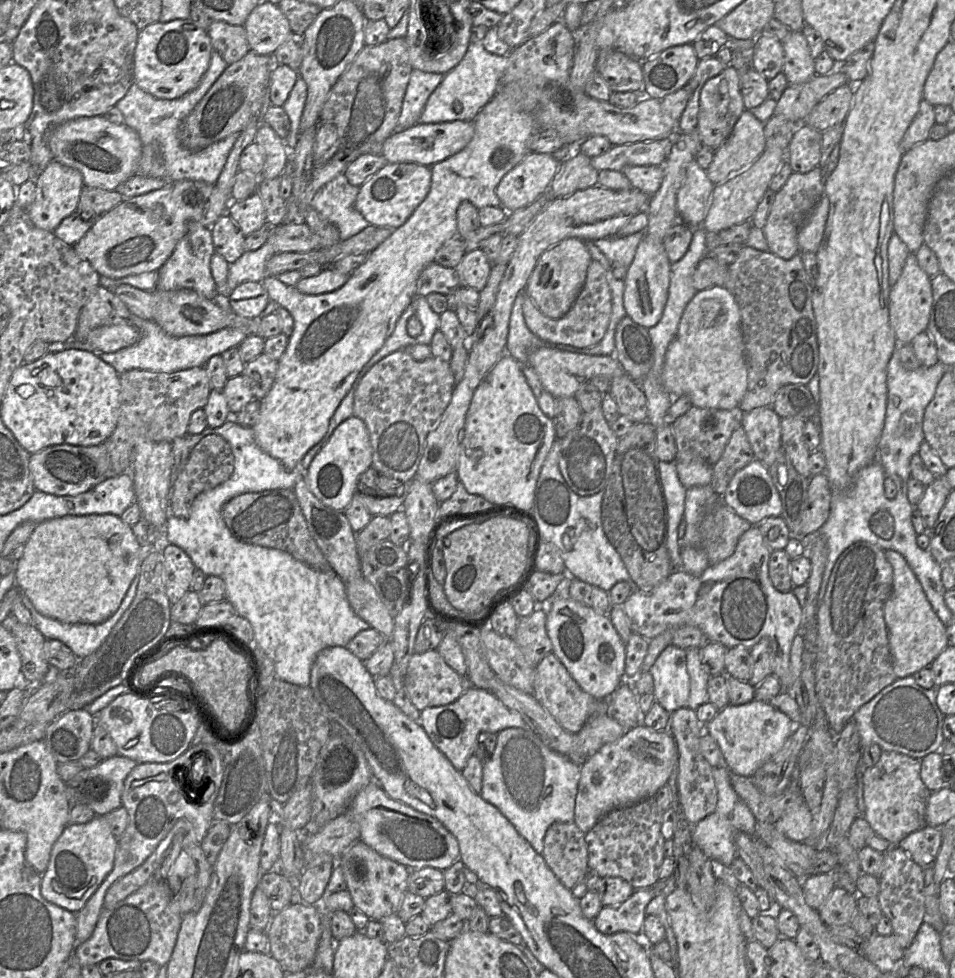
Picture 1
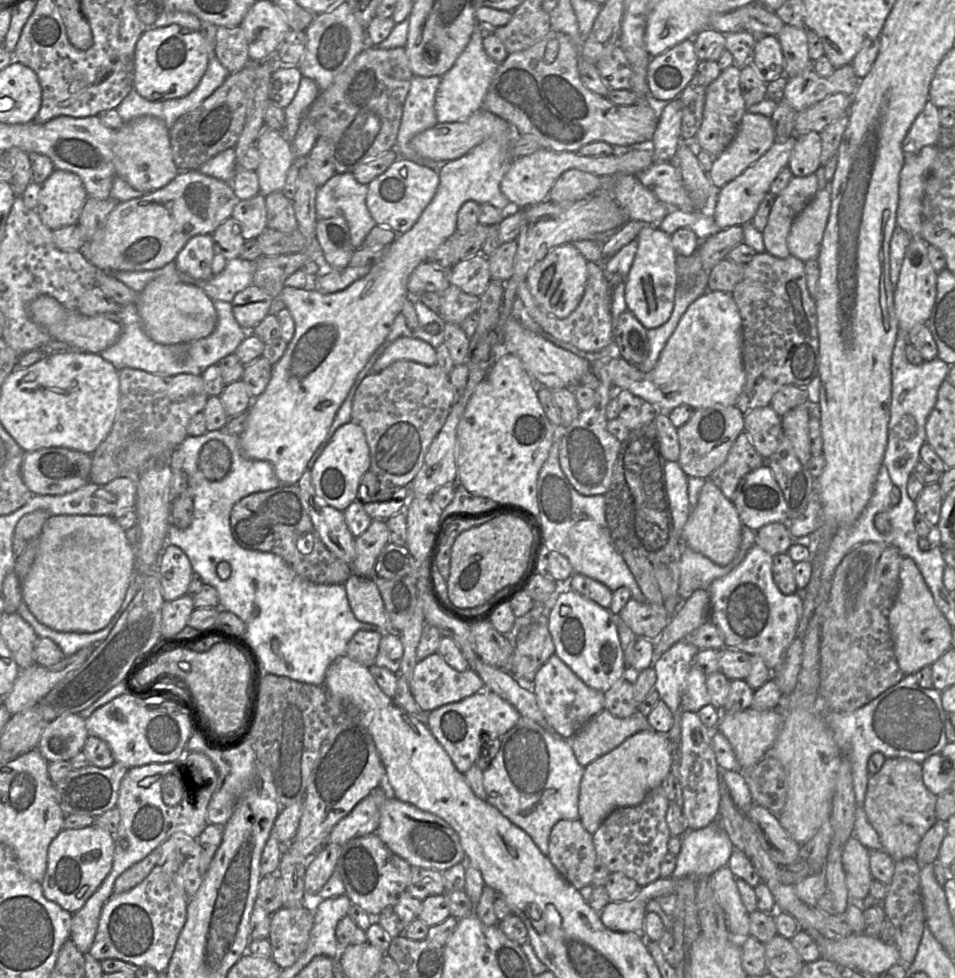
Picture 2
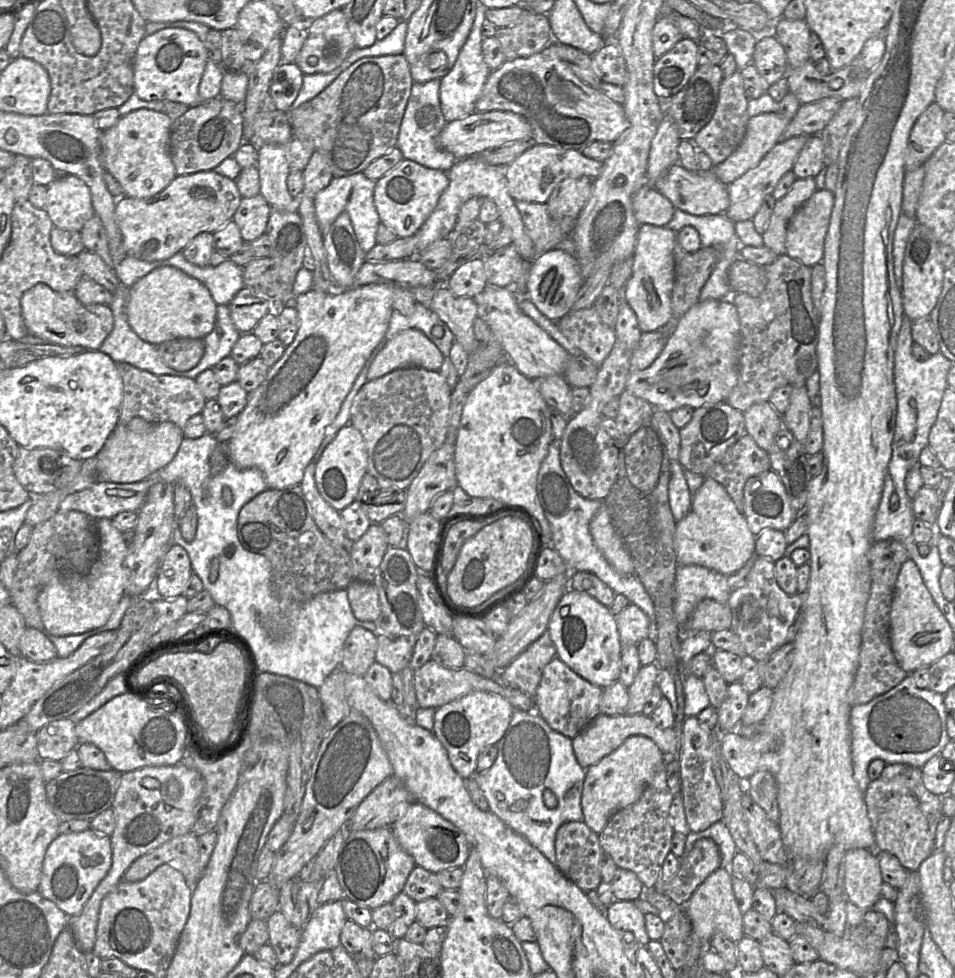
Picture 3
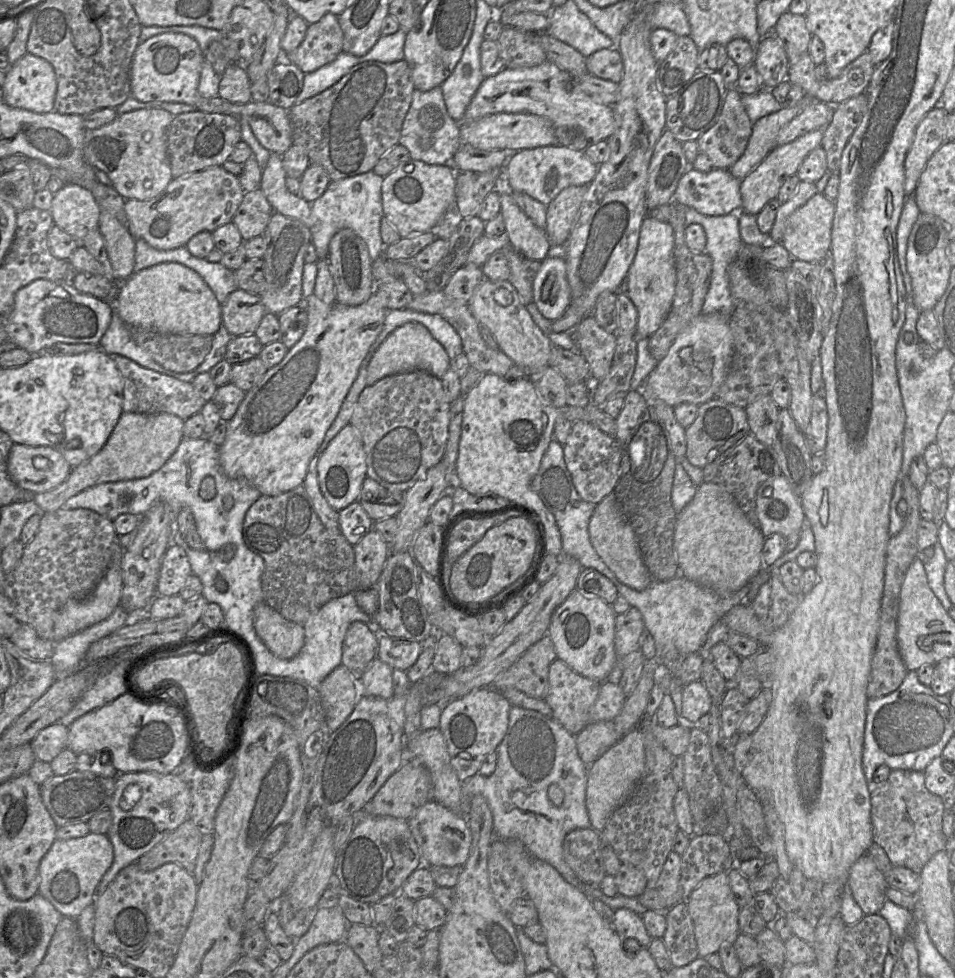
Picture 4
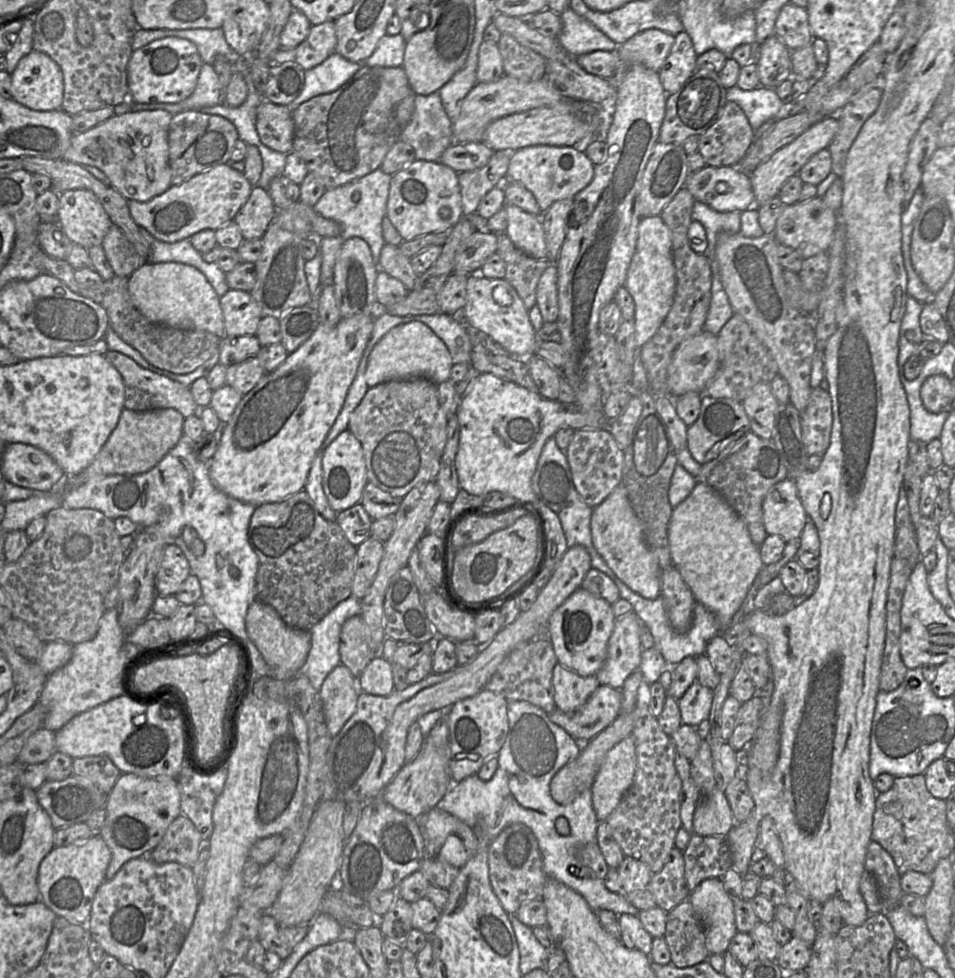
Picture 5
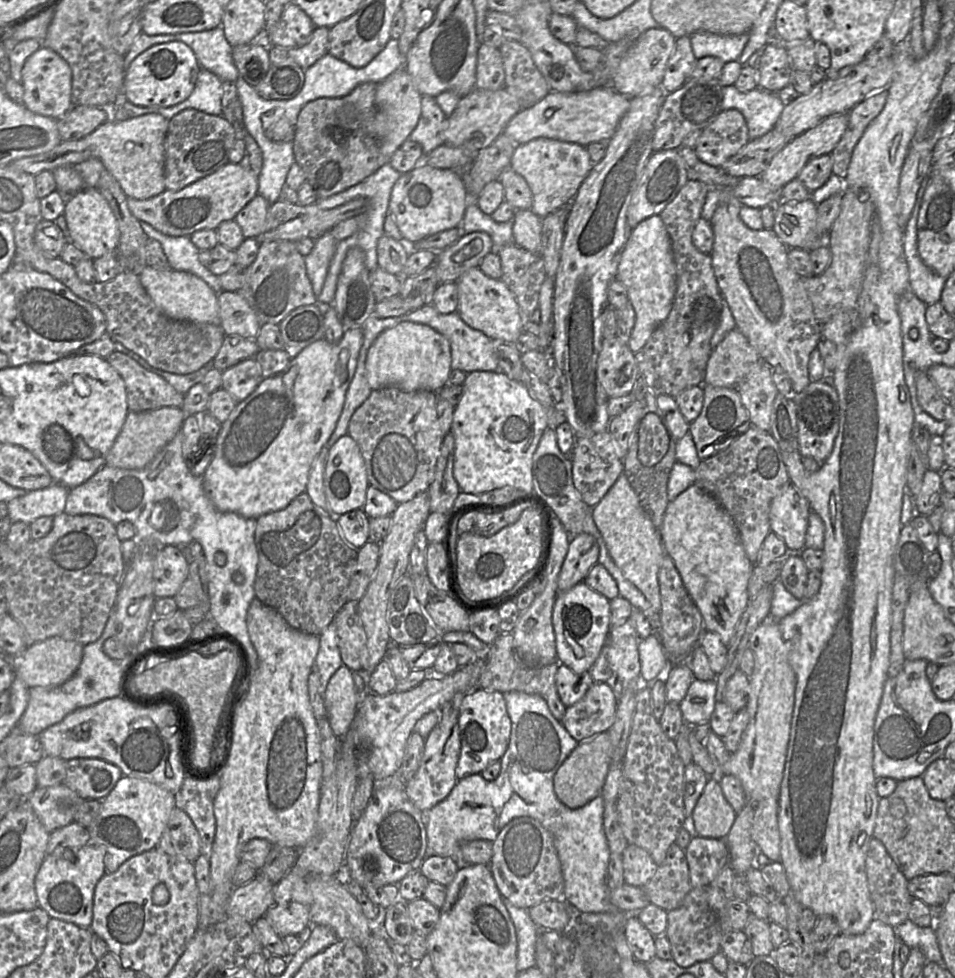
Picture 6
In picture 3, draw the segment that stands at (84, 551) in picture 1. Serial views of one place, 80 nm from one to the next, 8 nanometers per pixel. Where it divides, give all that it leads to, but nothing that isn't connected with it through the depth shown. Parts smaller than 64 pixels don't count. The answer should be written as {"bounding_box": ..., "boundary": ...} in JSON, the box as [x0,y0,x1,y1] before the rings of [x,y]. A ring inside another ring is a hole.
{"bounding_box":[38,519,128,636],"boundary":[[[113,519],[95,520],[99,539],[99,555],[91,569],[82,577],[53,578],[38,596],[44,631],[48,636],[83,634],[107,623],[124,596],[126,587],[126,556],[128,545]]]}

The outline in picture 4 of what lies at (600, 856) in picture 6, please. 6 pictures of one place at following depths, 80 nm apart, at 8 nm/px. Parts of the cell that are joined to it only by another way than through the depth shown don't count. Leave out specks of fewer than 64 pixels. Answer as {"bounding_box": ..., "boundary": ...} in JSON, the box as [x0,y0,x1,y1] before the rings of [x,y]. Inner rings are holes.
{"bounding_box":[463,706,648,916],"boundary":[[[511,706],[508,729],[497,748],[496,768],[488,777],[477,773],[463,782],[464,804],[467,804],[475,795],[482,796],[487,801],[492,813],[494,838],[520,841],[533,856],[550,864],[567,882],[582,889],[590,898],[602,901],[613,911],[626,908],[642,916],[648,909],[639,902],[638,898],[620,894],[608,897],[599,886],[582,884],[564,860],[562,845],[566,834],[575,829],[591,828],[585,801],[588,766],[578,754],[575,736],[557,721],[547,718],[537,711]],[[550,785],[557,785],[564,792],[564,800],[560,806],[554,806],[547,796]]]}

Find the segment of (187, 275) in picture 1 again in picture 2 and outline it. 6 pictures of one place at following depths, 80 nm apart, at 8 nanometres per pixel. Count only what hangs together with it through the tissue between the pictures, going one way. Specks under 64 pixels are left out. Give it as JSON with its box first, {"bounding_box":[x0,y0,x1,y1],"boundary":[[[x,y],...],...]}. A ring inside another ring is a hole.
{"bounding_box":[174,234,214,280],"boundary":[[[198,234],[190,238],[174,259],[179,271],[195,279],[207,280],[213,276],[211,264],[214,256],[211,234]]]}

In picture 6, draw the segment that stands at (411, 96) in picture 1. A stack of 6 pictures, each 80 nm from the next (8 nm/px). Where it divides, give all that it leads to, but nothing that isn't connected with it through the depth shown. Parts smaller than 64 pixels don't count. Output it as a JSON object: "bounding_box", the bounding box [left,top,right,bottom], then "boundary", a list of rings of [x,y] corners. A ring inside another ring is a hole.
{"bounding_box":[409,95,448,157],"boundary":[[[424,95],[421,99],[421,116],[409,139],[419,143],[424,157],[445,144],[444,132],[448,117],[439,107],[436,98]]]}

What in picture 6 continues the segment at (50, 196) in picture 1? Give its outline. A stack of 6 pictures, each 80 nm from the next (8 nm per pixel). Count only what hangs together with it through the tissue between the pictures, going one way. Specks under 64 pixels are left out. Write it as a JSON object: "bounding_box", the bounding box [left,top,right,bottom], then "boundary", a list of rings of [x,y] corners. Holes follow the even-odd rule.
{"bounding_box":[63,188,119,259],"boundary":[[[84,188],[66,198],[63,215],[68,227],[69,241],[90,259],[114,255],[119,244],[117,220],[106,199],[95,188]]]}

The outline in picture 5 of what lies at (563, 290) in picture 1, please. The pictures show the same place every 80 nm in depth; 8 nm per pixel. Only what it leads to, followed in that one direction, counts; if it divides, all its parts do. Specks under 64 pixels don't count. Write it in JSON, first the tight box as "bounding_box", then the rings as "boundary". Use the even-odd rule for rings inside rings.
{"bounding_box":[536,263,559,322],"boundary":[[[550,263],[541,275],[537,290],[536,300],[540,308],[543,321],[555,322],[559,314],[558,305],[558,272],[556,263]]]}

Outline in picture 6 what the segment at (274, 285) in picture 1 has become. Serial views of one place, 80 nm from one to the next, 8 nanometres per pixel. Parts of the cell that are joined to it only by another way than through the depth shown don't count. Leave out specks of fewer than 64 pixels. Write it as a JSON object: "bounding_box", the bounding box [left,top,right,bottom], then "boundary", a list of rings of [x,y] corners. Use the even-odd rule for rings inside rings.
{"bounding_box":[202,209,542,519],"boundary":[[[517,209],[513,217],[513,239],[519,247],[541,255],[542,219],[531,209]],[[362,328],[345,331],[336,344],[325,338],[317,340],[292,358],[283,371],[264,378],[247,398],[237,403],[222,424],[216,437],[214,457],[202,476],[205,493],[219,511],[257,519],[286,508],[306,491],[313,461],[329,440],[341,415],[363,341]]]}

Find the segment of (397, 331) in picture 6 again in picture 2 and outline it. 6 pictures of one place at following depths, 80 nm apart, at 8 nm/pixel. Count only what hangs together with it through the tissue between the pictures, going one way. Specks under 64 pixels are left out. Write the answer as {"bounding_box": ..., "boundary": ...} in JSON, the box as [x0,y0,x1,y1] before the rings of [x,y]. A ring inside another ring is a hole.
{"bounding_box":[370,338,437,373],"boundary":[[[397,338],[375,361],[370,373],[378,373],[398,360],[408,360],[425,366],[433,366],[437,364],[436,349],[421,339]]]}

